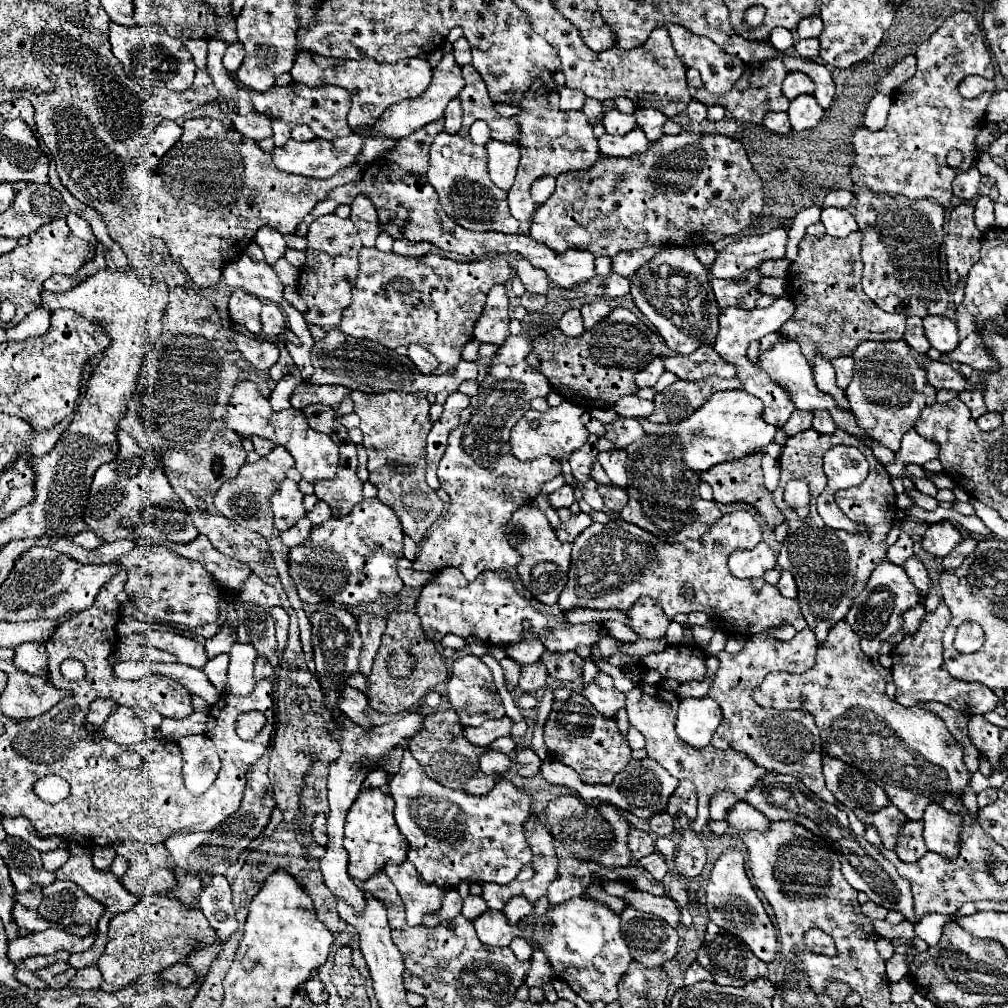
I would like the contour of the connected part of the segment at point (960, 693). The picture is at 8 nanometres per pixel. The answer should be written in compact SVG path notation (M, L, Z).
M940 603L934 613L926 613L920 629L912 637L904 637L900 645L894 645L890 651L892 657L892 677L896 685L896 701L906 707L914 707L918 701L940 701L964 715L982 715L992 711L1000 699L996 693L980 683L954 679L942 661L942 633L950 621L948 605Z

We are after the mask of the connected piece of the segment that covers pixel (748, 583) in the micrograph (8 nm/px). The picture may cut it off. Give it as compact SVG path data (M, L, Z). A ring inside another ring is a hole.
M736 509L726 513L696 541L666 543L656 535L626 523L622 519L610 523L592 523L580 533L576 541L576 551L580 549L580 579L570 579L560 593L560 611L570 609L620 609L628 611L638 597L646 595L660 603L668 619L678 613L704 611L714 625L726 627L728 633L738 633L750 637L762 633L768 627L780 627L784 623L794 625L802 631L808 623L800 613L796 599L786 599L780 595L776 585L764 579L736 579L728 571L728 557L736 549L752 549L762 541L762 525L758 515L750 509ZM690 585L694 589L694 601L682 597L682 587Z

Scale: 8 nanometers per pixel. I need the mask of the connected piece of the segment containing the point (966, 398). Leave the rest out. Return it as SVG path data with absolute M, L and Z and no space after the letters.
M962 391L962 393L958 393L958 397L970 407L974 419L978 419L984 413L988 413L988 409L984 405L984 397L978 391Z

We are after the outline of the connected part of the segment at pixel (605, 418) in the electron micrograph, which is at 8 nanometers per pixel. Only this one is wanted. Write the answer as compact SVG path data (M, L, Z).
M612 407L608 409L592 408L589 410L592 417L598 419L603 424L611 423L612 419L616 417L616 411Z

